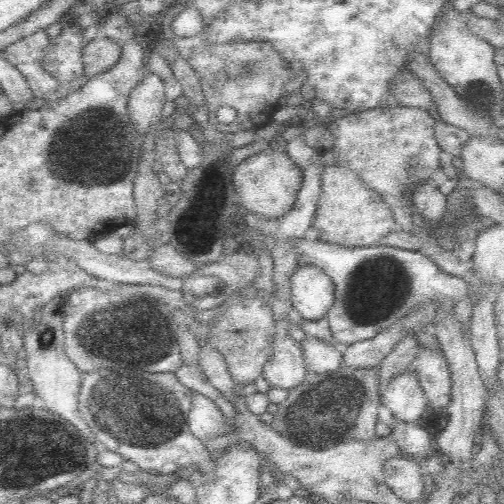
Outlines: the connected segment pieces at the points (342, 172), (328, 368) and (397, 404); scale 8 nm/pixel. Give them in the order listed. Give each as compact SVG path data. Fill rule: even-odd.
M334 164L322 170L322 192L318 200L320 202L312 224L312 232L318 236L318 242L348 248L368 248L378 244L380 238L392 232L394 216L384 198L364 186L364 182L356 178L356 174L342 166Z
M306 338L302 342L304 362L308 372L314 374L332 374L342 366L342 356L348 346L342 342L324 342L318 338Z
M412 368L394 376L384 388L382 406L388 406L398 422L420 422L426 416L428 398L424 396Z

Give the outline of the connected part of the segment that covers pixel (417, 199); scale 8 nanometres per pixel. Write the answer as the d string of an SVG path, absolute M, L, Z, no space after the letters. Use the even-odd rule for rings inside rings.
M424 182L422 186L416 186L414 190L414 206L418 210L418 214L428 222L440 222L444 220L444 216L448 216L448 198L442 192L442 188Z

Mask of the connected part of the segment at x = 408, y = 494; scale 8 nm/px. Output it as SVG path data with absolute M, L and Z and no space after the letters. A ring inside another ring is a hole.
M394 456L386 462L384 474L386 474L386 484L392 488L392 492L398 498L414 502L424 494L426 478L420 472L420 464L416 458Z

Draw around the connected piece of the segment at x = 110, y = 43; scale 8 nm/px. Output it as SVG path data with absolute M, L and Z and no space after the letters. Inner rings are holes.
M98 36L82 50L84 60L84 76L90 80L92 76L110 70L122 56L122 44L118 40L110 40L106 36Z

